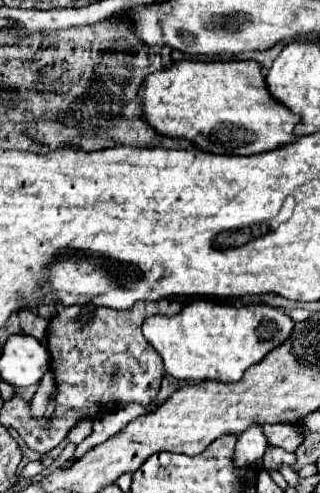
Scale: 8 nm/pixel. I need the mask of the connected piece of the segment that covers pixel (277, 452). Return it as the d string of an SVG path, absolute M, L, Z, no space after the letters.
M268 446L266 448L266 454L262 458L264 462L264 470L272 472L272 470L278 470L278 466L294 466L296 464L296 456L282 450L282 448L276 448L276 446Z

